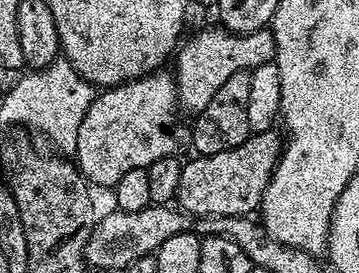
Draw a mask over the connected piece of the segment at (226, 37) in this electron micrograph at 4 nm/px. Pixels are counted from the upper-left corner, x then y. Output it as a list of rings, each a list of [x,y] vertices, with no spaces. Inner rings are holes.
[[[215,26],[198,32],[188,44],[185,42],[175,52],[176,71],[174,70],[174,78],[176,80],[176,93],[182,93],[182,100],[184,100],[186,89],[200,89],[200,83],[204,79],[214,79],[214,65],[220,65],[220,67],[216,67],[216,71],[220,69],[220,73],[233,75],[239,71],[251,72],[253,67],[273,62],[276,58],[276,42],[271,30],[251,31],[242,35],[227,30],[223,26]],[[226,67],[230,67],[230,69],[224,71]]]

